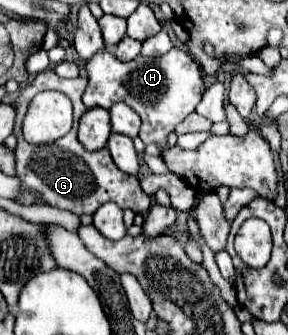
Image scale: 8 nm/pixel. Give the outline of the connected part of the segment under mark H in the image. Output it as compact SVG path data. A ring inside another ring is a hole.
M172 47L162 57L136 57L128 63L116 59L114 53L108 49L100 49L86 61L86 77L88 87L84 91L84 105L86 107L104 107L110 109L116 101L126 101L140 119L140 137L148 143L164 143L166 135L184 121L190 113L194 113L196 105L204 93L204 79L196 59L182 49Z

